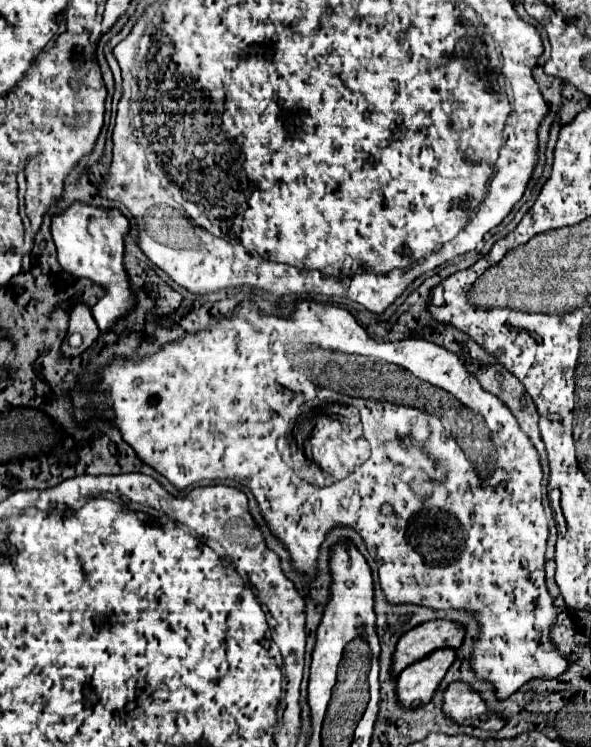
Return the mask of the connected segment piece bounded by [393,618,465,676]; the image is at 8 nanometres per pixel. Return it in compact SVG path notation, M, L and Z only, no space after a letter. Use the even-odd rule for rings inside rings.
M429 620L415 630L409 630L401 636L395 656L393 656L393 672L395 676L403 672L409 664L425 658L437 648L459 648L465 638L465 626L453 620Z

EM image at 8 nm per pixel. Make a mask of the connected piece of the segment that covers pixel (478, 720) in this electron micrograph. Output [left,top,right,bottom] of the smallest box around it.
[443,680,507,730]

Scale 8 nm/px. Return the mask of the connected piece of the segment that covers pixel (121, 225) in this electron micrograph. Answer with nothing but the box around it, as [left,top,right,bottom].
[51,202,135,332]

